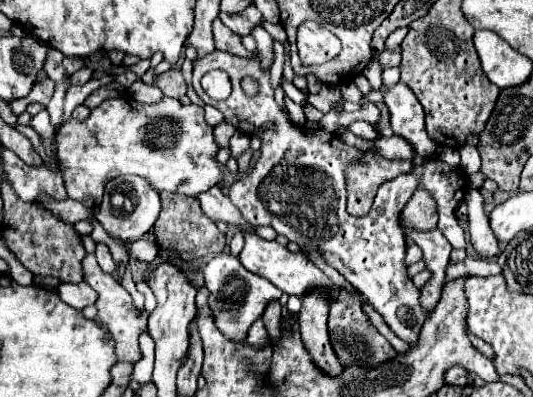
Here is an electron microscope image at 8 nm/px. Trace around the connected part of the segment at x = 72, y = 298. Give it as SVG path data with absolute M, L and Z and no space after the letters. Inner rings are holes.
M79 282L79 284L61 284L57 288L59 296L65 300L65 304L75 306L77 310L83 310L85 306L91 306L97 302L97 292L87 284L87 282Z

